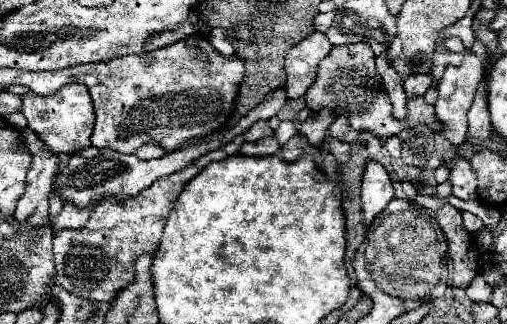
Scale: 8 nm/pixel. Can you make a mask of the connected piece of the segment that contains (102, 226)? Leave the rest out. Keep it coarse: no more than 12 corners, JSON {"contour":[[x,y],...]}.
{"contour":[[243,135],[123,203],[101,201],[83,229],[57,231],[55,281],[111,301],[135,259],[157,251],[175,199]]}

